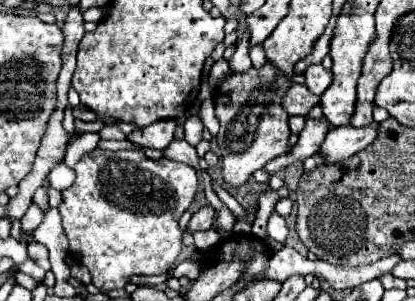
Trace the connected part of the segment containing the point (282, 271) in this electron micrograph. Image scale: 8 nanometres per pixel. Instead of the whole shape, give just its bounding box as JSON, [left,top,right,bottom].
[258,247,316,283]

